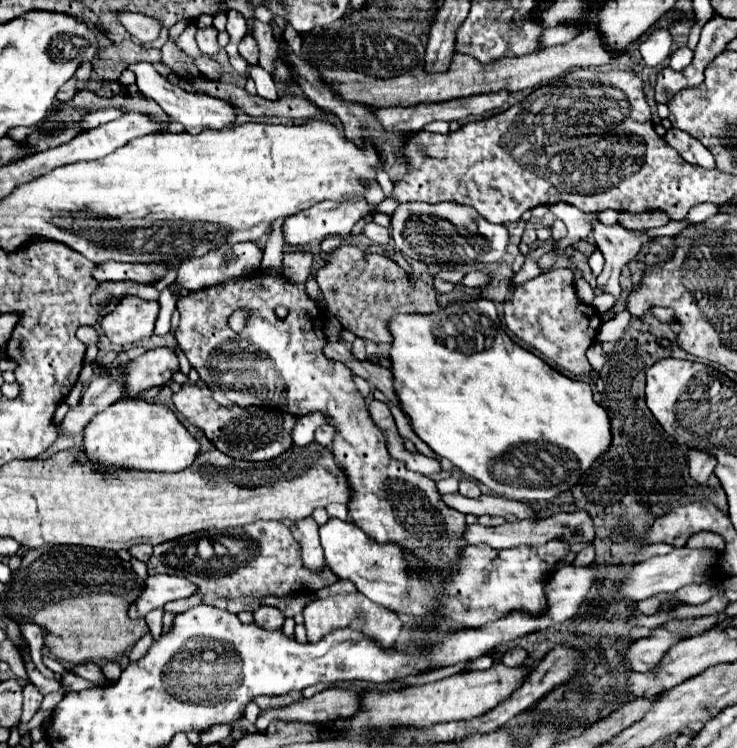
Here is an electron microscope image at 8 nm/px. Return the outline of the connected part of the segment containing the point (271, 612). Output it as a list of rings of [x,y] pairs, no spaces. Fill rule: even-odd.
[[[264,606],[256,610],[254,622],[264,630],[278,630],[284,624],[284,614],[274,606]]]

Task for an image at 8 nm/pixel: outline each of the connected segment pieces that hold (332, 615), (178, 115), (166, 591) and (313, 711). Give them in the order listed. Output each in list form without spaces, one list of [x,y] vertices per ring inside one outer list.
[[[360,594],[318,598],[318,600],[310,602],[302,614],[304,614],[306,632],[308,632],[308,642],[320,642],[328,632],[338,630],[338,628],[352,628],[352,630],[358,630],[358,632],[370,636],[372,640],[376,640],[376,644],[380,648],[390,650],[402,630],[402,622],[394,612],[388,612],[386,608],[372,604],[366,596],[360,596]]]
[[[138,62],[134,66],[128,66],[128,70],[132,70],[136,74],[136,84],[138,84],[138,90],[152,98],[154,102],[158,102],[164,112],[168,114],[172,120],[178,120],[180,124],[184,124],[184,128],[212,128],[212,130],[220,130],[224,126],[230,126],[234,124],[234,116],[236,116],[236,110],[226,104],[224,100],[218,100],[212,96],[206,96],[206,94],[188,93],[180,88],[178,84],[172,84],[168,81],[168,78],[164,78],[152,64],[148,62]]]
[[[170,574],[148,576],[146,588],[144,588],[140,600],[136,600],[132,604],[128,614],[132,618],[144,618],[148,612],[162,608],[168,602],[194,596],[196,590],[198,590],[198,586],[186,578],[178,578],[178,576],[170,576]]]
[[[328,688],[328,690],[314,694],[312,698],[302,698],[288,706],[262,710],[254,726],[258,732],[262,732],[268,728],[270,722],[276,722],[276,720],[316,724],[316,722],[332,720],[332,716],[348,716],[348,712],[356,708],[356,696],[358,692]]]

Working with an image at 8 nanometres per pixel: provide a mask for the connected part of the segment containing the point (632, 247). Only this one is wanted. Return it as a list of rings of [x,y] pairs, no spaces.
[[[598,220],[592,222],[592,234],[594,234],[596,246],[602,250],[606,258],[604,270],[596,280],[598,288],[606,294],[612,294],[618,300],[620,298],[618,276],[622,266],[626,266],[642,250],[642,246],[654,238],[650,238],[644,232],[622,228],[620,224],[604,226]]]

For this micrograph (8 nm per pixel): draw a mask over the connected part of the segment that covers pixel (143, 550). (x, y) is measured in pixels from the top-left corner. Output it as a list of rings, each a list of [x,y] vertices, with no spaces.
[[[134,544],[128,552],[130,552],[130,556],[146,562],[150,558],[150,554],[152,554],[152,548],[150,548],[150,544]]]

